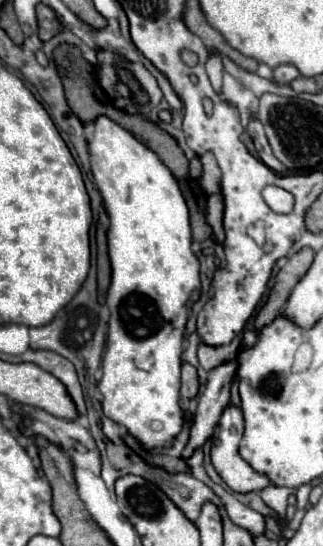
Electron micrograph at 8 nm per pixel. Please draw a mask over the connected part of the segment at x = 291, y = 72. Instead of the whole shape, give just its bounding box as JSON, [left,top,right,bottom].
[274,66,300,84]

